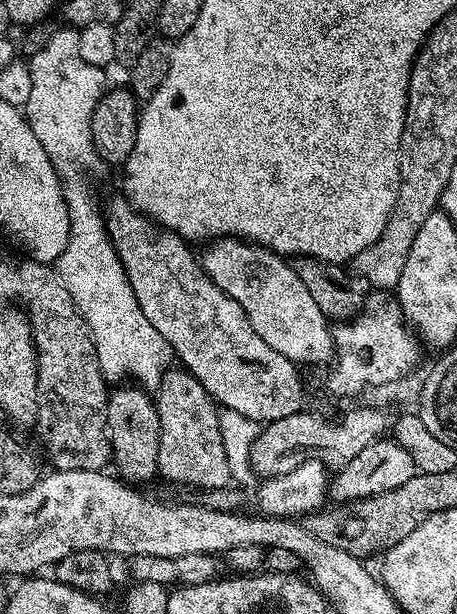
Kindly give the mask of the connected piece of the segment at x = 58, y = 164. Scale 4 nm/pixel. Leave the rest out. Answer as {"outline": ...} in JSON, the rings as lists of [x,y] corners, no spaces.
{"outline":[[[65,30],[56,32],[34,56],[29,56],[32,94],[24,108],[32,133],[36,133],[36,141],[44,145],[44,153],[48,153],[64,184],[70,232],[56,270],[88,325],[96,345],[98,364],[107,380],[114,385],[133,381],[143,388],[156,389],[163,375],[171,370],[176,356],[168,341],[156,333],[152,321],[144,317],[144,309],[140,309],[136,293],[132,293],[128,273],[124,273],[124,265],[120,265],[120,257],[116,257],[116,249],[110,243],[100,203],[98,207],[94,187],[86,176],[89,171],[104,167],[92,145],[90,122],[100,97],[107,90],[107,72],[96,65],[88,65],[88,61],[80,57],[78,31]]]}

